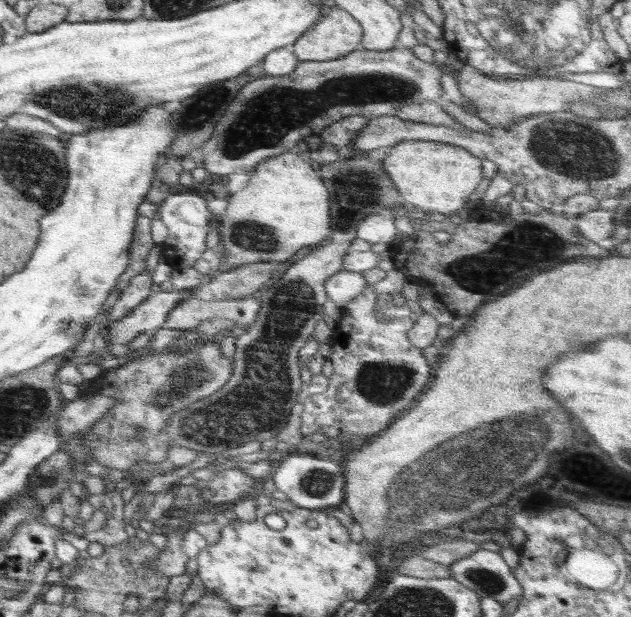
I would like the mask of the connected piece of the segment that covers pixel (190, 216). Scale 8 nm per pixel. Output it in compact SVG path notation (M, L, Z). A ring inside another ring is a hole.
M195 192L170 194L159 203L157 218L161 219L167 227L167 238L157 244L167 264L175 270L193 267L206 250L205 241L211 223L217 220L217 216L207 207L206 200Z

